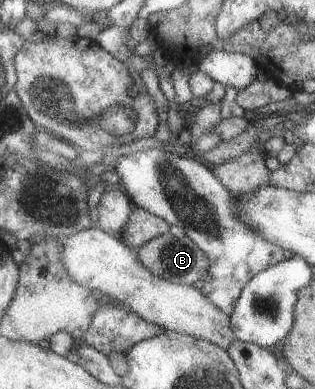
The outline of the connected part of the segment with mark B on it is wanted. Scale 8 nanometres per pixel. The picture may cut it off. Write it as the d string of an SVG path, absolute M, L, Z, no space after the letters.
M170 232L153 238L137 249L141 263L156 276L189 286L199 279L206 280L210 276L210 259L205 252L189 236L174 237Z

